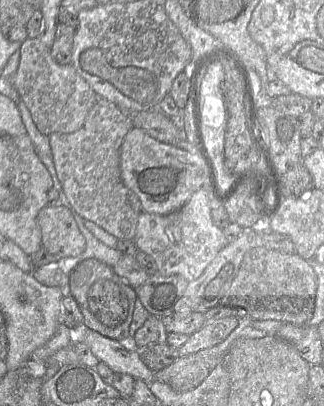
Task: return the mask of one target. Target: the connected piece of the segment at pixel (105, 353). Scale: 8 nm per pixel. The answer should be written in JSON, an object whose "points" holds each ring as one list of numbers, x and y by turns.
{"points":[[79,325,72,330,76,340,84,341,97,359,104,362,114,373,125,373,147,383,154,381,154,372,141,361,138,349,130,346,127,340,107,338,85,325]]}

